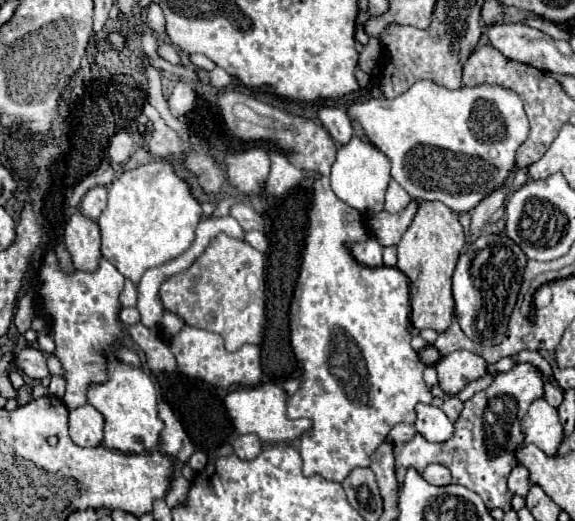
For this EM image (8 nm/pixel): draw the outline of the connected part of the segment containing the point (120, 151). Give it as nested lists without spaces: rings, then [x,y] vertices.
[[[117,132],[113,138],[111,138],[111,144],[109,144],[109,156],[115,164],[125,164],[129,160],[129,156],[133,154],[135,146],[133,146],[133,140],[127,132]]]

